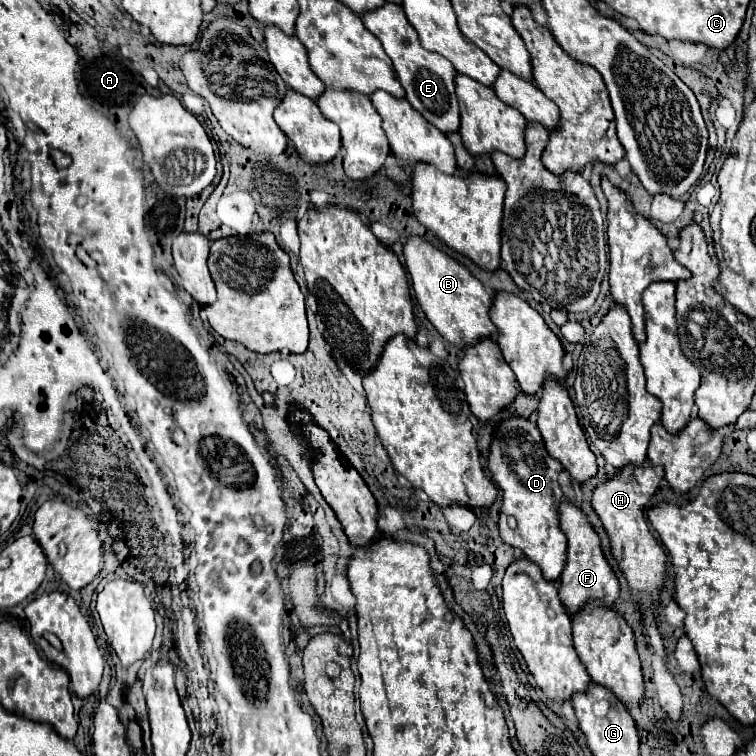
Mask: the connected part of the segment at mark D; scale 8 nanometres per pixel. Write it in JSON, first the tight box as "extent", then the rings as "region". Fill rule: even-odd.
{"extent":[488,415,566,581],"region":[[[518,415],[500,421],[490,443],[488,469],[502,491],[498,523],[502,541],[522,549],[528,559],[536,561],[548,581],[558,579],[566,565],[566,535],[558,525],[558,505],[562,501],[558,473],[562,465],[544,449],[536,423]]]}

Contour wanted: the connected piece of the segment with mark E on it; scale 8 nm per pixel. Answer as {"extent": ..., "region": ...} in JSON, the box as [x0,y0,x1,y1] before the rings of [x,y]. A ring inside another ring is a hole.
{"extent":[362,1,460,133],"region":[[[386,1],[382,7],[364,13],[362,21],[364,21],[366,29],[382,41],[382,47],[394,63],[394,71],[406,91],[406,99],[410,101],[410,105],[416,111],[420,111],[424,115],[424,119],[428,119],[432,125],[436,125],[442,133],[458,131],[460,113],[458,113],[458,99],[454,93],[456,71],[452,71],[452,63],[448,63],[448,59],[444,59],[442,55],[424,51],[420,47],[414,27],[408,23],[402,7],[396,3]]]}

